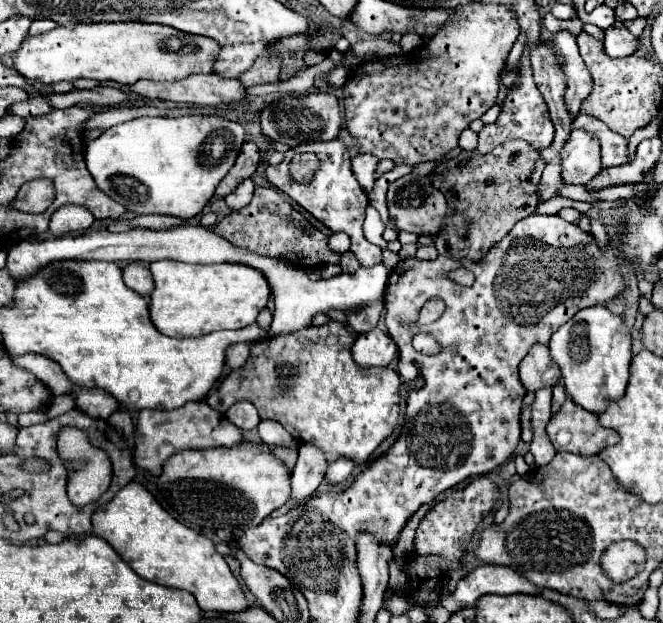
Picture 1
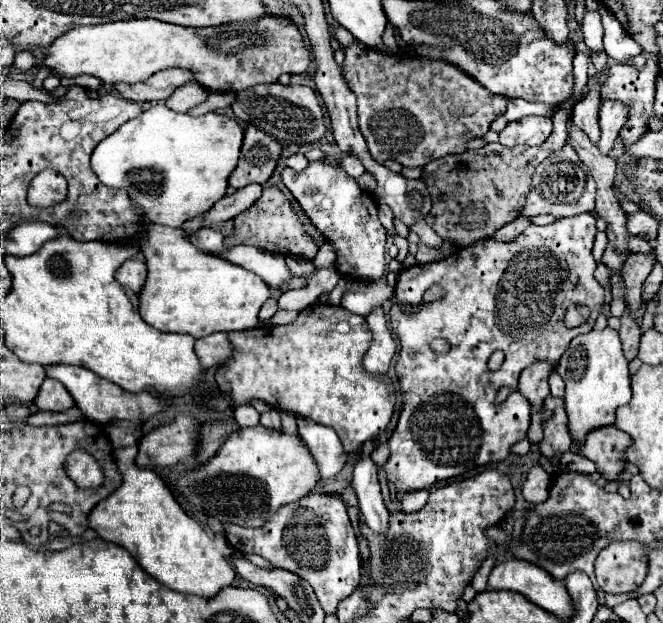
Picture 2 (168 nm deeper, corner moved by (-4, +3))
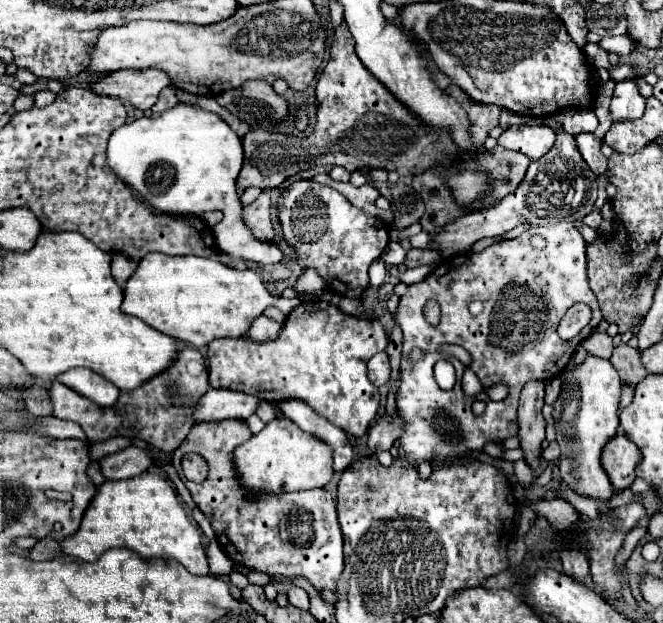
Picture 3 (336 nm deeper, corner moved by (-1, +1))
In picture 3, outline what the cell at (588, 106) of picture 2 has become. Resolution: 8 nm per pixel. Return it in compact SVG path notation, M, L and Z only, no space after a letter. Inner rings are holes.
M581 132L575 136L579 152L583 156L583 160L587 162L587 166L595 172L595 174L603 174L607 170L607 158L601 154L601 140L591 134L591 132Z

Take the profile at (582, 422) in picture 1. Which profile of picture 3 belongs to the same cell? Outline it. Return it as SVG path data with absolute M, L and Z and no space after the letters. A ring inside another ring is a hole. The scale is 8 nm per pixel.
M623 434L613 436L601 452L601 466L617 490L625 490L633 484L635 466L639 460L641 452Z

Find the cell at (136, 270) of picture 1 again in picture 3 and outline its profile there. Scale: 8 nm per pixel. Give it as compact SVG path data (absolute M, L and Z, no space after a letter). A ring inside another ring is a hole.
M115 254L113 256L113 262L111 262L111 272L113 272L113 278L119 286L123 286L131 276L133 272L137 270L137 262L133 258L127 258L123 254Z

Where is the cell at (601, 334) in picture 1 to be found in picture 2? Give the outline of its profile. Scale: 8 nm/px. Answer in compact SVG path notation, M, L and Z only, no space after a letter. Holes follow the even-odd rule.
M604 328L602 332L590 330L588 334L576 336L560 358L556 372L566 384L564 408L568 416L568 432L578 444L584 444L590 430L614 424L616 408L630 402L628 360L622 354L618 332L610 328Z

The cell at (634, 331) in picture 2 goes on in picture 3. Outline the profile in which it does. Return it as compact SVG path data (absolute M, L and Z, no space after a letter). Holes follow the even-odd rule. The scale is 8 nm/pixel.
M619 344L615 350L613 350L613 356L609 358L611 364L615 366L615 370L619 372L621 380L635 386L639 382L639 378L643 378L647 374L645 366L641 364L639 360L639 352L637 348L631 348L629 344Z

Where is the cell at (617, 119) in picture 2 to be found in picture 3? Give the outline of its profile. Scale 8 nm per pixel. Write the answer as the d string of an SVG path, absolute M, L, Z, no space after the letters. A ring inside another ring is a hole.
M617 82L609 106L611 120L627 122L633 118L641 118L643 110L645 110L645 98L639 94L637 86L633 82Z

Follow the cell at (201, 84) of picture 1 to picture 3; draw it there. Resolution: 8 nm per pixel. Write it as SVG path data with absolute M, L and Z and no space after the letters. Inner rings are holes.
M119 70L117 74L107 74L99 78L93 84L93 90L103 96L117 96L121 100L127 100L139 110L147 110L157 102L159 92L167 86L171 86L171 80L169 80L169 74L165 74L163 70Z

